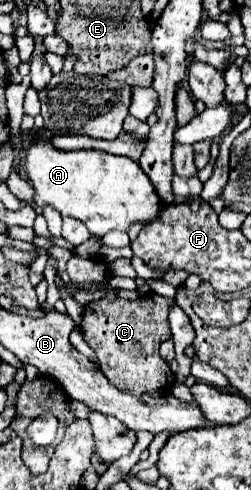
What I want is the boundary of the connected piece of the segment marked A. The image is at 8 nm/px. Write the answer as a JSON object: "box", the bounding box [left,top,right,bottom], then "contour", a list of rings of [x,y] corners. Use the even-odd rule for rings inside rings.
{"box":[25,141,163,237],"contour":[[[37,141],[25,151],[27,179],[35,187],[35,205],[53,205],[63,217],[83,221],[93,237],[109,231],[129,231],[131,225],[147,225],[159,219],[163,201],[139,161],[101,151],[57,151],[49,141]]]}

